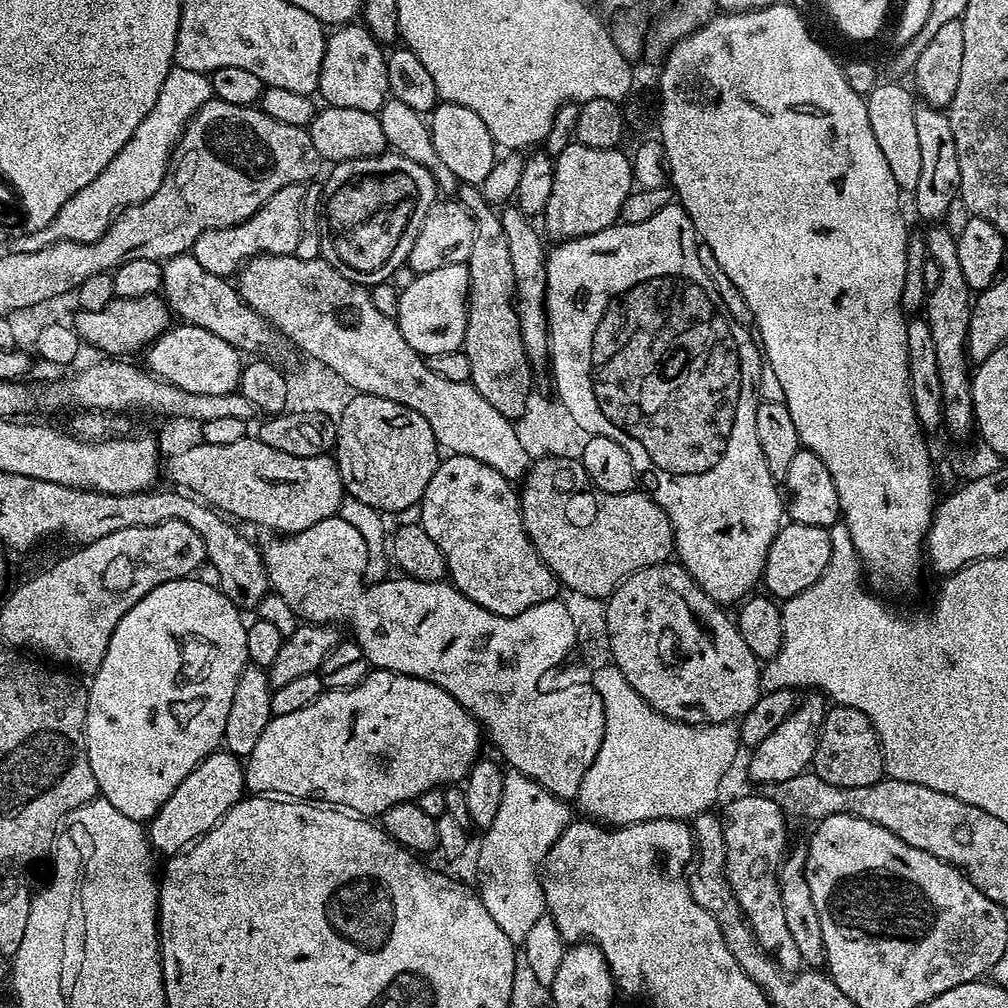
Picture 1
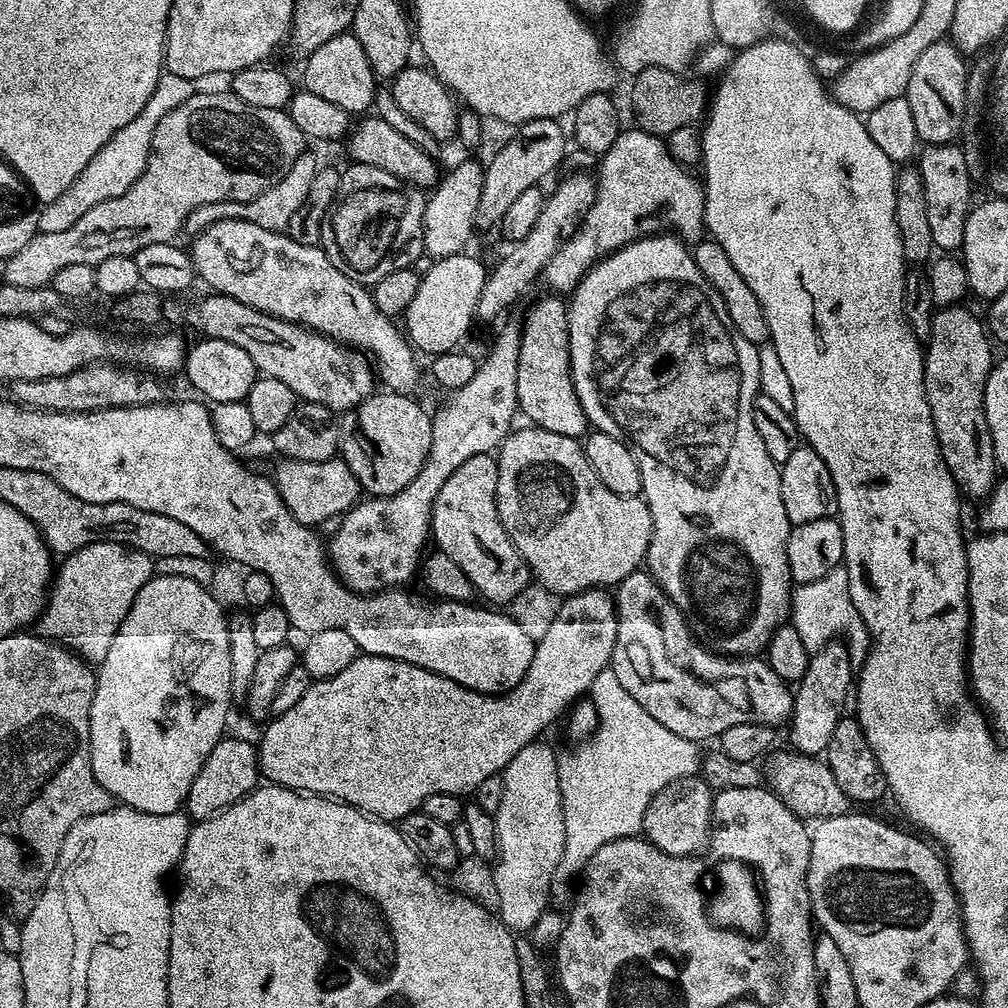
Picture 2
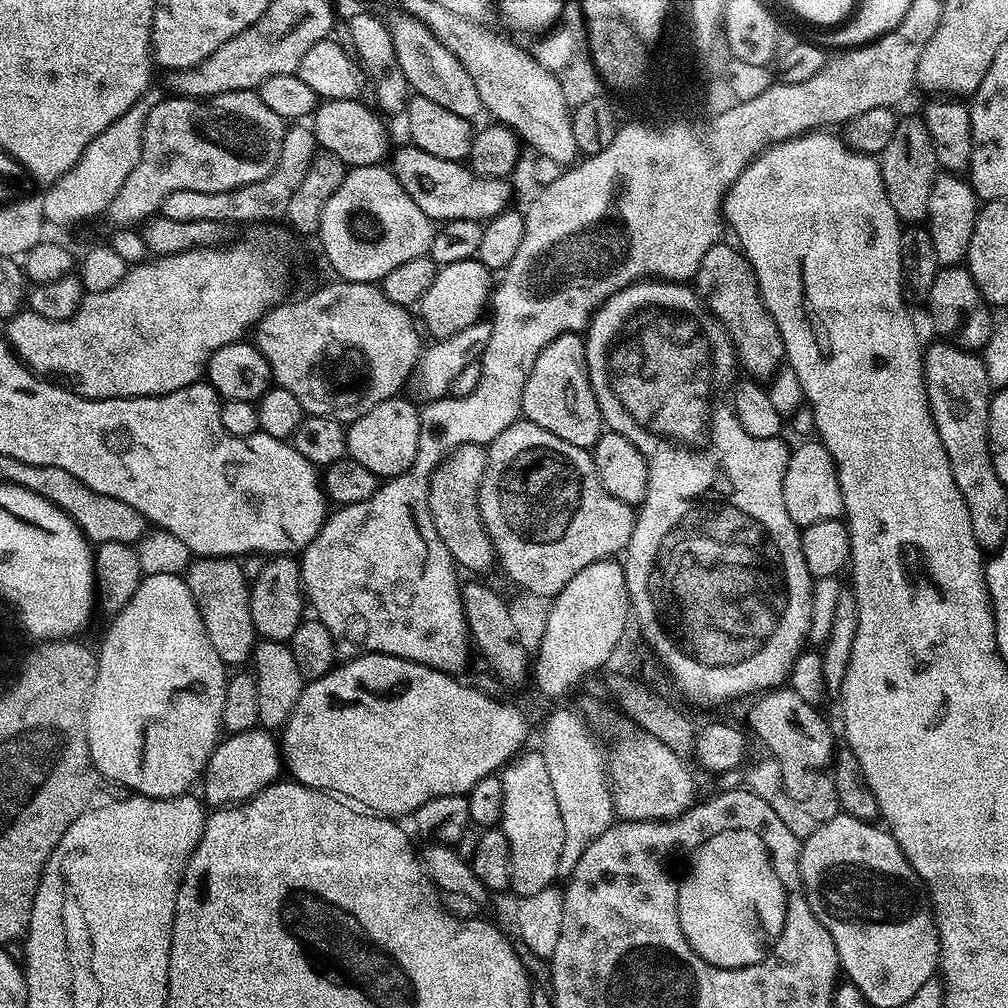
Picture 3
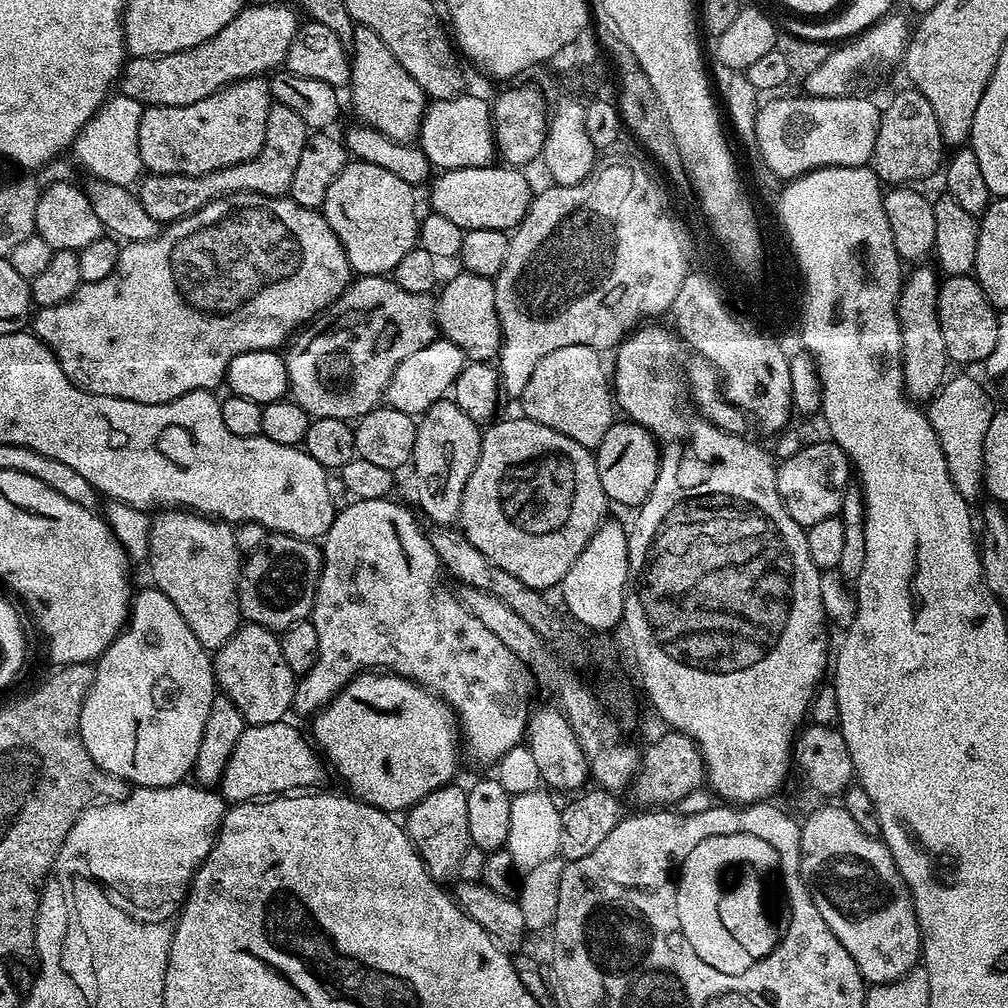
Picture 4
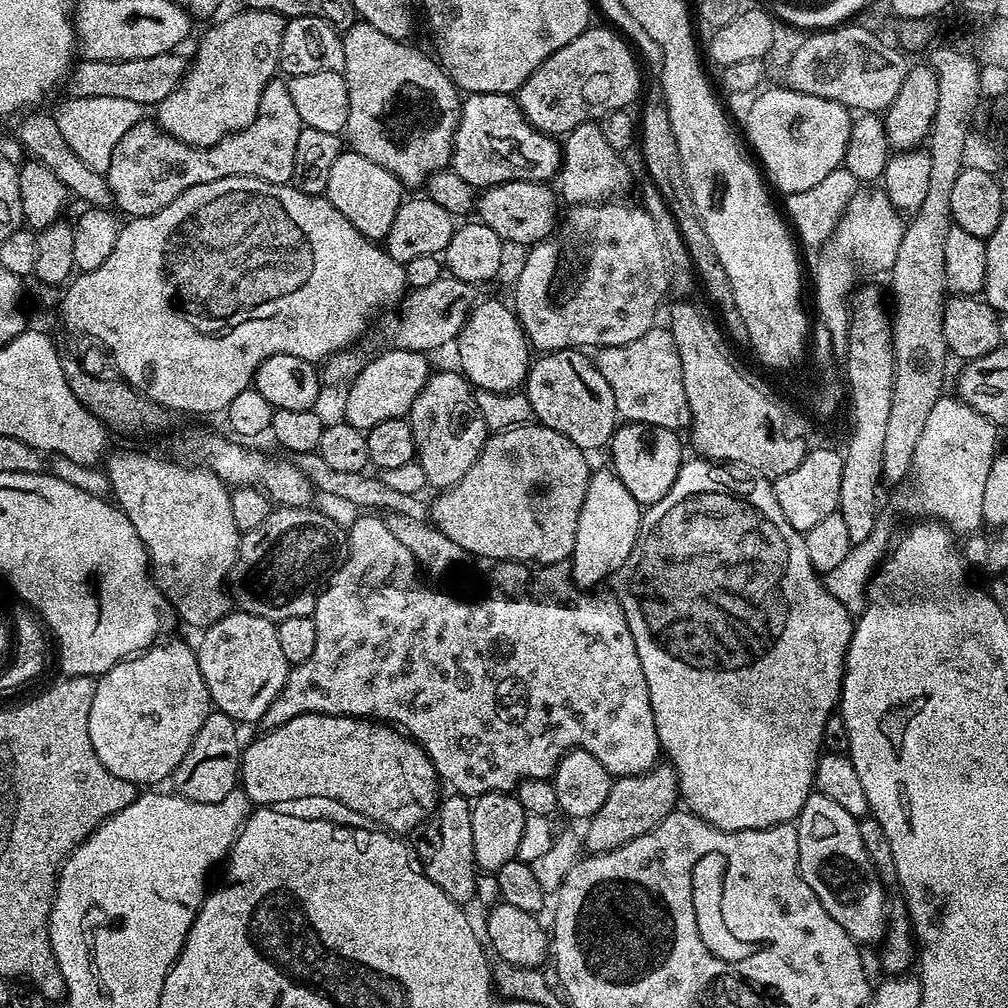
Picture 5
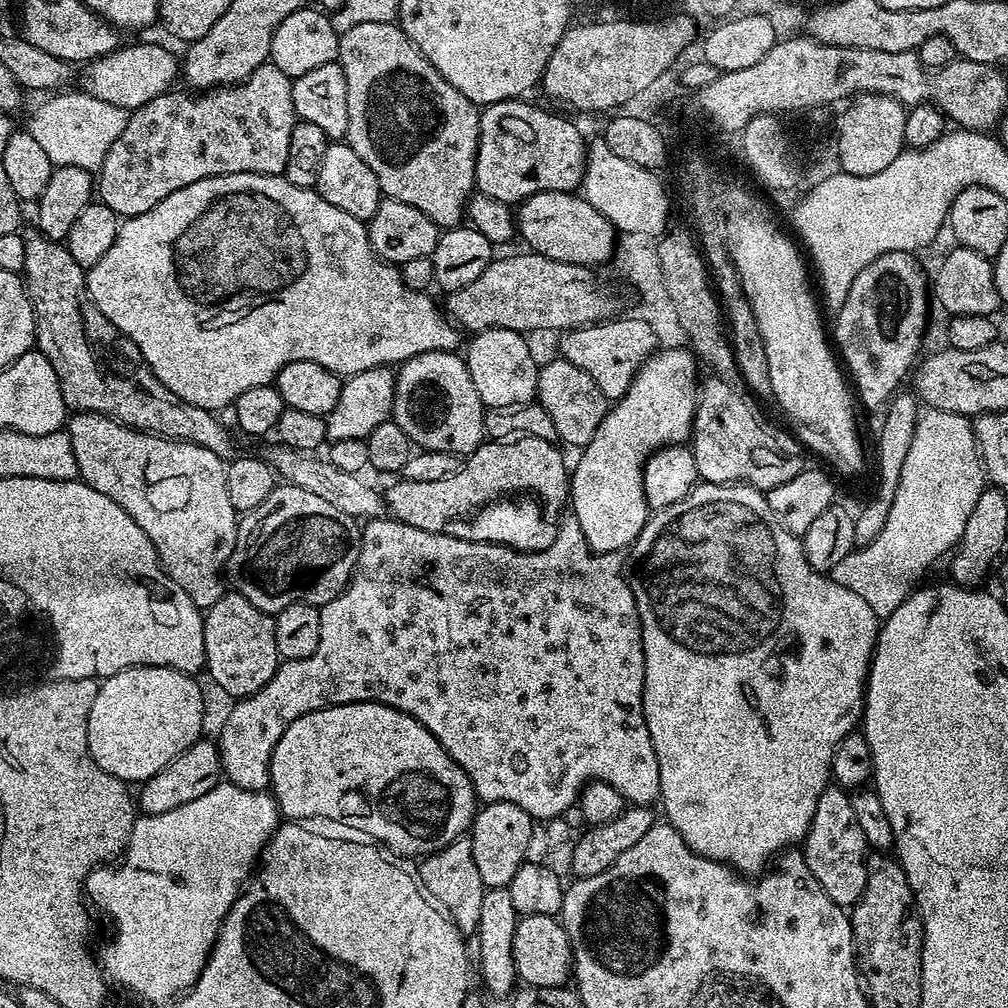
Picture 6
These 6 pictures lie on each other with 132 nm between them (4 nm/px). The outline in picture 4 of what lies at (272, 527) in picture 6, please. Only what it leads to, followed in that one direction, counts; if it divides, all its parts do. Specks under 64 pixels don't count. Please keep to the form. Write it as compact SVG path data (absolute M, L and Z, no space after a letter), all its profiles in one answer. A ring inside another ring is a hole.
M274 532L267 536L243 561L238 582L238 602L240 615L249 624L257 624L263 628L283 630L299 620L307 620L312 615L314 598L320 581L320 571L324 569L324 553L316 540L303 540L297 536L287 536L281 532Z

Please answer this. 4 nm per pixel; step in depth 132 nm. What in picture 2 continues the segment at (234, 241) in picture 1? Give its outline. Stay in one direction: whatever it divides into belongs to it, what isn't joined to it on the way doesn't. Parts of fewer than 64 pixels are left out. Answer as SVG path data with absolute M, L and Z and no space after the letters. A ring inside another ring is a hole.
M305 150L294 162L294 166L286 170L284 177L274 182L274 186L270 186L262 194L246 202L218 202L210 206L198 206L198 210L194 210L186 218L183 231L199 234L219 220L245 220L254 222L254 226L262 226L262 230L284 232L290 226L290 218L294 218L294 214L302 207L302 202L306 199L311 184L314 183L317 171L318 163L316 164L315 158L311 156L311 151Z

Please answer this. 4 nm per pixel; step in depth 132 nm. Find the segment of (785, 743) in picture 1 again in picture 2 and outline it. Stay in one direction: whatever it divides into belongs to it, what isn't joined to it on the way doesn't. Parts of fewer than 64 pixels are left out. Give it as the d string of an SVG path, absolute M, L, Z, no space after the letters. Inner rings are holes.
M834 639L809 655L805 676L795 685L792 715L787 725L788 740L801 756L820 758L830 746L830 737L846 714L854 692L854 661L847 643Z

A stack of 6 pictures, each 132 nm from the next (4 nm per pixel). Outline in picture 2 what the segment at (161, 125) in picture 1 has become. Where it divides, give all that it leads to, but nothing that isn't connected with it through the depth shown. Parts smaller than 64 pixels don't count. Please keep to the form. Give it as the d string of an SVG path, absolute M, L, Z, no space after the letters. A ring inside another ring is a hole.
M167 70L161 72L158 86L154 86L154 94L150 94L141 112L127 126L122 126L122 130L118 130L118 134L114 134L114 138L110 138L110 142L106 142L106 146L102 146L102 150L98 150L94 158L90 158L90 162L86 162L86 170L82 170L82 174L78 174L78 178L74 178L74 182L70 182L70 186L66 186L66 190L62 190L58 198L54 198L54 202L39 209L40 231L67 230L74 226L74 222L78 222L78 218L82 218L82 214L86 214L86 210L94 210L98 202L126 194L126 190L130 190L130 186L134 186L134 182L142 178L142 170L146 170L158 122L162 122L162 118L170 114L174 106L182 106L182 102L186 102L186 98L193 94L193 81Z

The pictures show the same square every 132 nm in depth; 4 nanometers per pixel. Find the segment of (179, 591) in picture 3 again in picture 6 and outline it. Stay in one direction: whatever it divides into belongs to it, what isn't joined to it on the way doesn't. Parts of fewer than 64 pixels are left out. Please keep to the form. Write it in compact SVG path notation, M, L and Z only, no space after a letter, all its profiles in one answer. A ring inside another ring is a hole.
M127 668L100 684L90 706L90 754L106 774L125 782L149 780L197 740L204 728L204 696L193 677L173 668Z

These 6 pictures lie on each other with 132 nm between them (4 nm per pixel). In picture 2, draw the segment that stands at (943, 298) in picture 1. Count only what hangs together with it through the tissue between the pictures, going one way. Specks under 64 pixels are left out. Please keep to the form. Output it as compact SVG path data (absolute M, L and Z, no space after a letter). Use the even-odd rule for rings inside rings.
M959 303L952 304L948 308L937 308L932 319L932 333L929 334L924 348L924 385L926 398L930 402L930 414L934 418L934 430L938 434L938 446L942 450L942 458L961 493L967 499L969 496L970 499L980 502L991 495L998 479L994 442L990 438L990 426L986 422L984 409L986 378L992 373L994 363L993 341L990 339L990 332L985 321L981 317L979 320L970 309L964 307L963 303Z

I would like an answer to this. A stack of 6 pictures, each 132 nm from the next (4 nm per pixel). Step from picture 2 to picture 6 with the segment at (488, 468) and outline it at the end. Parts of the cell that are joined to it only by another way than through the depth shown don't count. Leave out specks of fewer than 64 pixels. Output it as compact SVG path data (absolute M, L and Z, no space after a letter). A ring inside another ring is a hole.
M420 352L414 358L405 360L403 364L395 369L396 389L394 390L394 402L392 403L391 419L396 421L398 426L402 426L402 430L406 430L406 434L412 439L413 445L417 449L426 452L450 452L453 456L461 458L467 457L468 453L480 447L485 439L484 435L484 414L485 406L482 398L478 398L478 390L474 390L474 378L470 378L470 370L463 355L456 352Z

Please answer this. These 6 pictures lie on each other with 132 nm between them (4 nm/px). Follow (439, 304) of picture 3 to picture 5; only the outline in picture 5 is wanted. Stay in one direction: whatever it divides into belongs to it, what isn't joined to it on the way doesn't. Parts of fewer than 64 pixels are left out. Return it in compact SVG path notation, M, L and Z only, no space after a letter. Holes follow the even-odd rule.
M488 300L485 304L477 303L454 341L456 356L460 359L459 371L473 389L482 392L514 392L528 378L530 345L524 335L524 327L520 324L520 319L516 316L515 311L505 301L504 304L500 300Z

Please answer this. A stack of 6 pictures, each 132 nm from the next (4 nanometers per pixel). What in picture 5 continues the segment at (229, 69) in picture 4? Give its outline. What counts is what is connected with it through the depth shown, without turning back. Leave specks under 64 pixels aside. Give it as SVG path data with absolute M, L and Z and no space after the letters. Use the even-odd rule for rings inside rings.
M175 51L154 54L154 58L134 58L133 60L86 60L75 65L66 89L69 97L78 98L127 98L145 106L155 106L180 85L186 75L186 60L176 56Z

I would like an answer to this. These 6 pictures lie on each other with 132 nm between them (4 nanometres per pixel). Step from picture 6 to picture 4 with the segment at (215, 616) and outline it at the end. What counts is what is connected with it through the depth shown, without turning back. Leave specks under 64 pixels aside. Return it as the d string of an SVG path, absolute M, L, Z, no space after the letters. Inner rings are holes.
M241 623L230 642L215 649L214 667L219 691L234 702L245 725L279 724L293 707L298 678L290 666L286 666L286 658L282 658L280 637L273 629Z

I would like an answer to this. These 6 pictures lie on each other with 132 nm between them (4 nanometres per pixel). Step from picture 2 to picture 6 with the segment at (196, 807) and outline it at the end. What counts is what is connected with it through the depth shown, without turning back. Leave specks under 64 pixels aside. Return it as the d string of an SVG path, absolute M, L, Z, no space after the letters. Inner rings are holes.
M374 700L331 704L290 722L274 746L270 792L285 821L333 820L361 832L356 834L383 846L389 853L415 858L432 856L465 835L478 811L476 792L466 770L450 758L438 738L413 716L391 708L387 702Z

